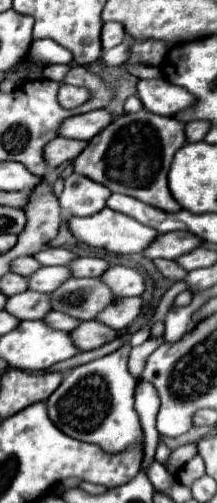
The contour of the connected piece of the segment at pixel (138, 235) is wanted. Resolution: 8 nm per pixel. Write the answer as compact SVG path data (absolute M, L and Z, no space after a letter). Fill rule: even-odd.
M102 209L90 217L70 217L68 219L68 227L70 227L70 233L90 245L90 247L96 247L96 249L106 249L110 253L118 253L118 255L132 255L132 253L140 253L146 249L146 245L158 235L152 227L146 227L146 225L140 225L136 219L132 217L126 217L118 211L112 211L112 209Z

